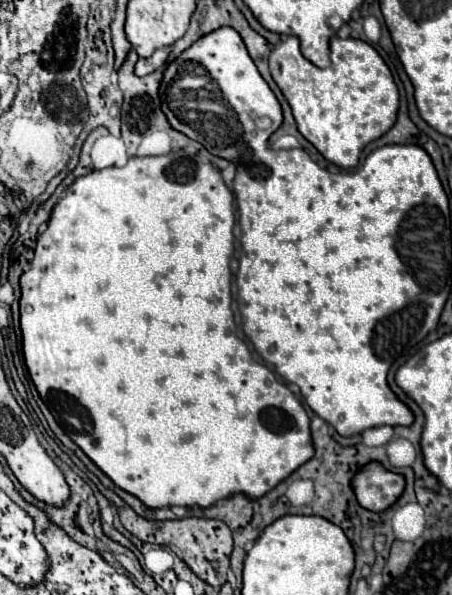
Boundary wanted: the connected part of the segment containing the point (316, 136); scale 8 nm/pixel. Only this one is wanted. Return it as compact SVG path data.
M296 36L284 38L270 54L270 74L296 118L298 132L340 168L354 168L362 148L386 134L396 122L400 96L382 56L362 40L332 38L332 66L318 68L300 52Z

